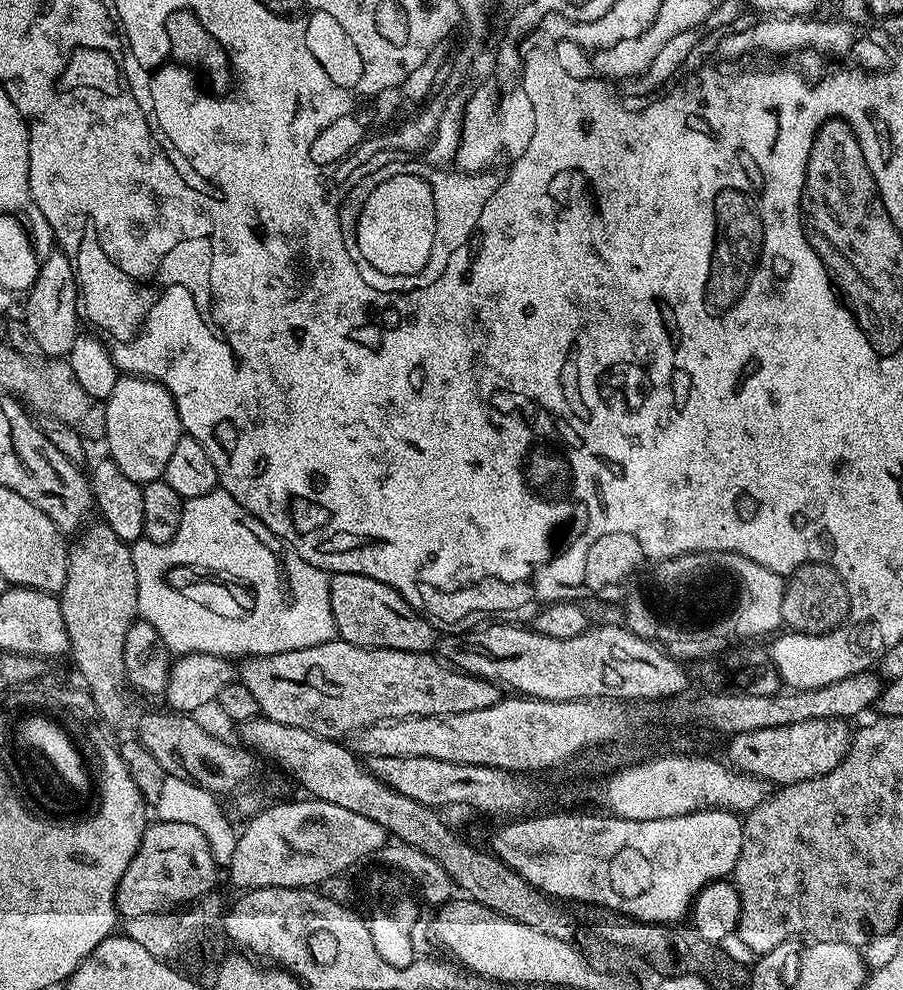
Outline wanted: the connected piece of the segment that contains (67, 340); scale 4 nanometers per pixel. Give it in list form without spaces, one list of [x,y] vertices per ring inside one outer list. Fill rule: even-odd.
[[[53,250],[40,260],[40,273],[26,293],[28,301],[24,304],[22,319],[35,341],[48,358],[64,358],[74,346],[81,331],[82,316],[78,311],[78,285],[76,273],[67,254]],[[80,328],[80,329],[79,329]]]

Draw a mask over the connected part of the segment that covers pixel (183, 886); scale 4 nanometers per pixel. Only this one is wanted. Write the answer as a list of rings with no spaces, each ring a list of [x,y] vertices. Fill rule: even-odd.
[[[157,819],[149,823],[142,834],[142,842],[130,862],[126,866],[126,874],[122,874],[122,882],[116,887],[116,910],[121,917],[134,915],[150,915],[159,913],[160,896],[172,904],[184,904],[187,900],[196,902],[201,897],[207,896],[216,888],[216,872],[218,865],[214,854],[211,852],[210,842],[206,835],[197,826],[190,826],[181,822],[168,822]]]

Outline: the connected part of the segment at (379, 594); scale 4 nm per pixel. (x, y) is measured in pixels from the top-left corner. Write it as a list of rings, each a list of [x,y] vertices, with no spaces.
[[[337,572],[330,579],[330,610],[334,614],[336,634],[339,639],[363,648],[389,648],[390,650],[406,650],[407,652],[432,652],[437,647],[437,625],[428,617],[417,612],[386,582],[378,582],[378,578],[366,578],[362,574],[346,574]]]

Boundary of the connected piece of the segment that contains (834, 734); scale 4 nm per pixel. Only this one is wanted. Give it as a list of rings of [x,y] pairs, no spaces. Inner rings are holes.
[[[807,720],[790,726],[738,732],[728,744],[727,763],[738,772],[767,780],[769,785],[797,784],[830,774],[846,758],[852,745],[853,725],[847,720]]]

